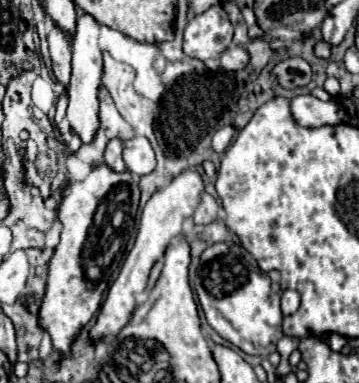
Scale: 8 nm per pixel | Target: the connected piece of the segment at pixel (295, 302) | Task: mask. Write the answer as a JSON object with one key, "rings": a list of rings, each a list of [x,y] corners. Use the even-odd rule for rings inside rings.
{"rings":[[[284,290],[282,294],[282,312],[284,316],[288,314],[294,314],[300,306],[300,294],[296,290]]]}

